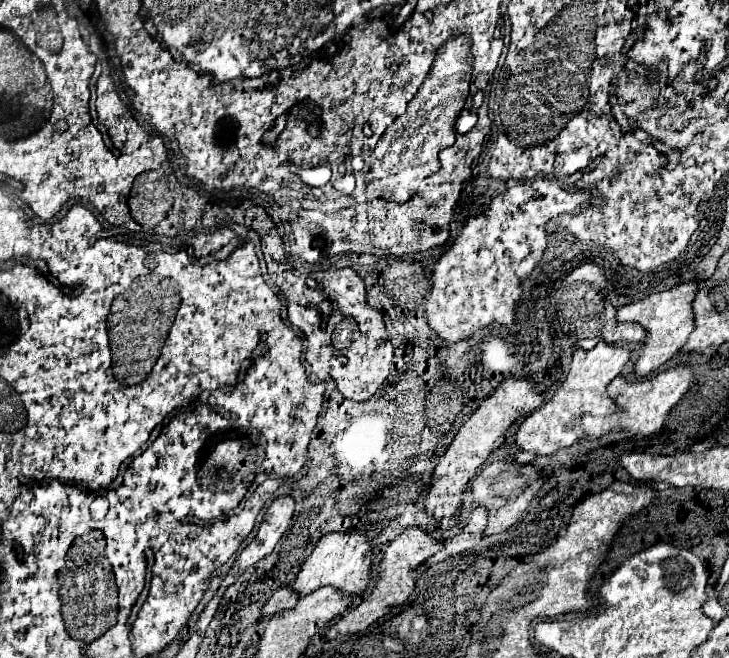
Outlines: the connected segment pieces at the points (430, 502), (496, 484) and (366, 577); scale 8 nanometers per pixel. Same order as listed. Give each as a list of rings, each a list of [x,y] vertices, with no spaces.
[[[504,379],[500,387],[480,405],[480,409],[460,427],[454,441],[446,447],[446,453],[442,455],[440,463],[436,465],[432,473],[430,493],[426,499],[426,511],[438,519],[440,529],[450,529],[456,523],[456,515],[460,511],[462,495],[468,487],[468,483],[474,479],[476,471],[482,469],[486,459],[494,449],[498,449],[504,439],[506,431],[522,417],[528,417],[534,409],[538,409],[544,403],[542,393],[536,389],[536,383],[530,379]]]
[[[512,459],[510,461],[496,461],[496,463],[486,465],[476,475],[476,479],[470,483],[472,495],[474,495],[474,505],[476,507],[482,505],[482,507],[490,509],[488,529],[484,533],[496,535],[496,533],[506,531],[514,523],[518,523],[520,517],[530,507],[532,499],[538,495],[538,491],[544,485],[544,481],[546,481],[546,477],[534,465],[516,465]]]
[[[336,531],[336,533],[328,533],[324,535],[312,555],[302,563],[302,569],[296,577],[294,583],[290,583],[290,587],[294,587],[298,593],[308,595],[320,587],[332,585],[334,589],[342,589],[344,593],[354,593],[354,595],[362,595],[364,589],[372,583],[374,575],[372,575],[372,543],[368,541],[368,537],[364,533],[352,535],[352,533],[344,533],[344,531]]]

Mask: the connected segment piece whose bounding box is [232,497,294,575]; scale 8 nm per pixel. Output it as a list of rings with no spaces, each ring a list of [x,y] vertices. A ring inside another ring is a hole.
[[[278,497],[272,501],[272,505],[264,513],[264,521],[254,537],[252,543],[246,545],[246,549],[240,553],[240,557],[234,563],[232,575],[240,575],[248,567],[256,565],[262,557],[270,555],[288,529],[294,515],[294,499],[292,497]]]

